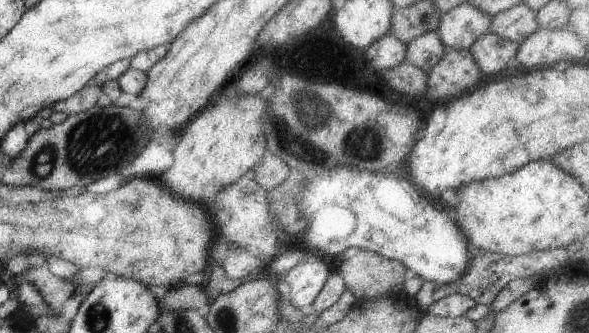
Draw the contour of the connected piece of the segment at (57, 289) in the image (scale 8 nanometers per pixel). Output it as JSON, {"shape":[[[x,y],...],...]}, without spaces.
{"shape":[[[39,253],[31,254],[31,268],[23,274],[23,278],[30,280],[37,287],[51,313],[61,315],[61,310],[65,302],[73,296],[75,287],[71,281],[53,275],[49,271],[47,259]]]}

